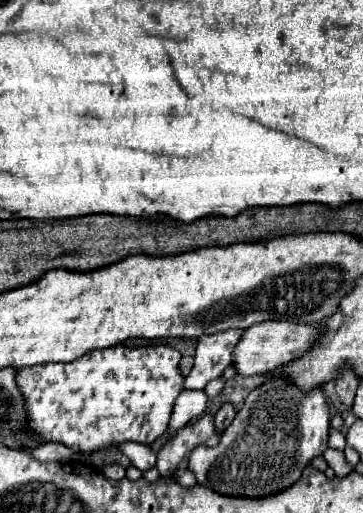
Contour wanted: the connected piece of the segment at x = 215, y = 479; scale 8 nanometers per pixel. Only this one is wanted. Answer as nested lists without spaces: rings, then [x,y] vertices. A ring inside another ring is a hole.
[[[272,379],[248,393],[244,407],[216,447],[196,447],[188,459],[200,485],[228,497],[268,497],[292,487],[306,465],[328,449],[330,411],[322,389],[302,393],[284,379]]]

